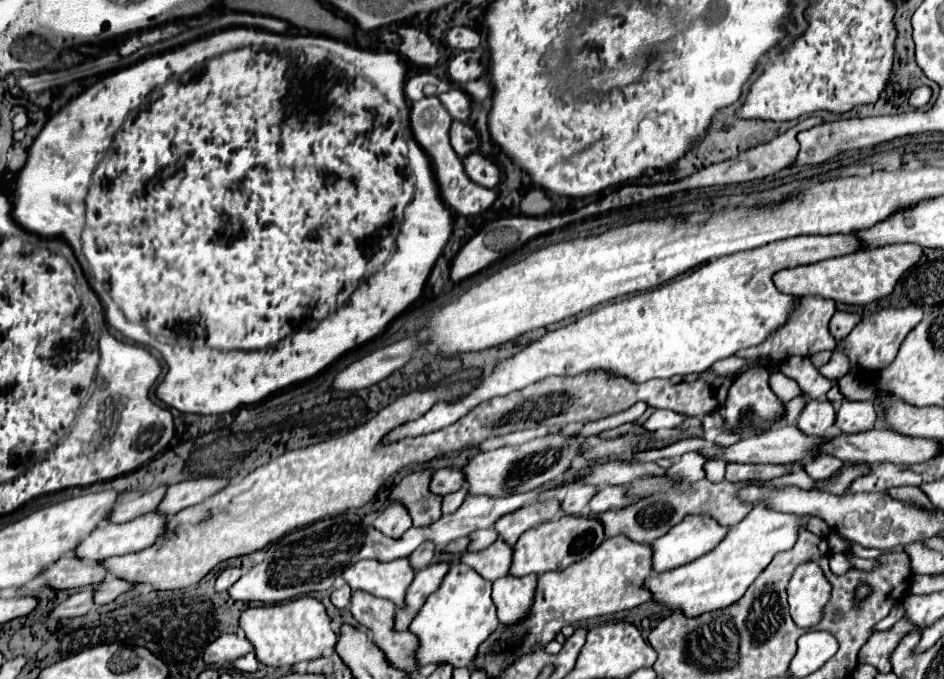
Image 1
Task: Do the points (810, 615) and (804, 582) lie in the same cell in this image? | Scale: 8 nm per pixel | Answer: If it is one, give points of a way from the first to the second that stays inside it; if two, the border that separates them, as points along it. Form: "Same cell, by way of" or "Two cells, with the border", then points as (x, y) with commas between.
Same cell, by way of (806, 598)

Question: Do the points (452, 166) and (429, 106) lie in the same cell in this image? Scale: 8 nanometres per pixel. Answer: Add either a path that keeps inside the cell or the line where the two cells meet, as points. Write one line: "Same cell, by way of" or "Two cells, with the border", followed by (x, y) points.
Same cell, by way of (443, 136)

